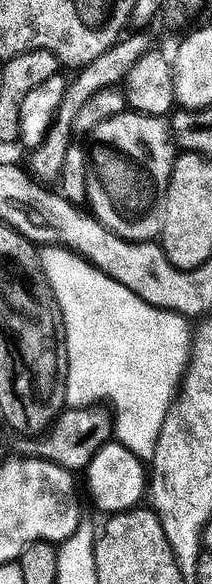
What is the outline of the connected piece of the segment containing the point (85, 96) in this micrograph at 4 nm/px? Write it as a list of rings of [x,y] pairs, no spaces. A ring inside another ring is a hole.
[[[135,33],[139,35],[128,34],[119,40],[115,46],[111,47],[101,57],[97,57],[97,61],[93,61],[90,65],[82,68],[78,72],[79,75],[74,80],[68,82],[67,92],[61,103],[61,109],[55,123],[51,127],[51,131],[47,134],[46,141],[40,147],[34,148],[31,159],[31,167],[29,171],[36,180],[47,181],[45,179],[58,180],[65,165],[66,153],[73,144],[73,128],[77,121],[77,116],[81,114],[81,109],[85,109],[85,105],[89,105],[89,101],[97,94],[110,87],[119,87],[126,80],[127,75],[133,69],[133,65],[137,65],[137,61],[141,61],[141,57],[152,54],[151,39],[147,33]]]

